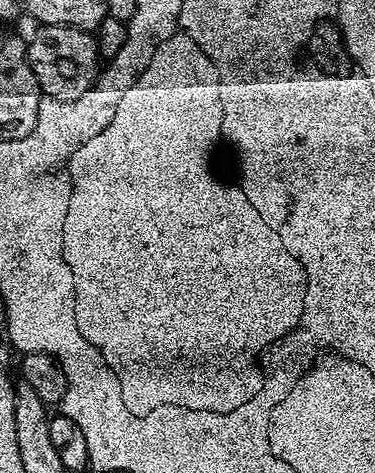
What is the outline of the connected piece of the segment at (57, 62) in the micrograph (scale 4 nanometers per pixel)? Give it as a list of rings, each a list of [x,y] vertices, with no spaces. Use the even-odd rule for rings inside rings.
[[[41,25],[33,38],[28,38],[27,52],[29,66],[39,83],[42,94],[51,99],[70,101],[79,99],[87,90],[93,88],[99,76],[99,54],[97,51],[97,38],[92,32],[84,29],[72,29],[70,25]]]

